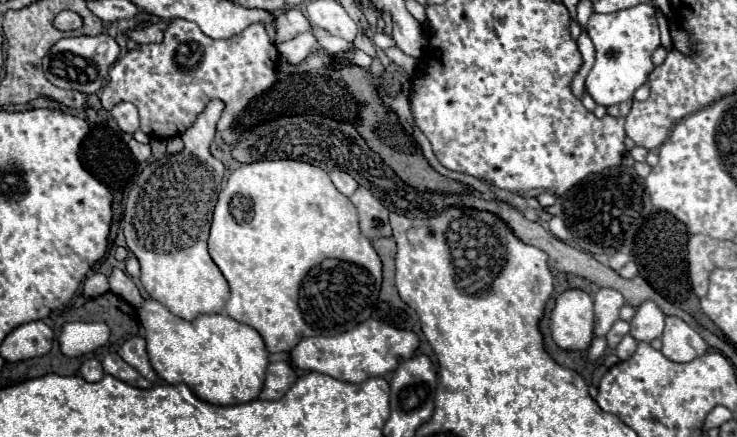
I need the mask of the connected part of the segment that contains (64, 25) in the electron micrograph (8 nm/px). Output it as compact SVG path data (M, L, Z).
M65 10L56 15L53 25L61 31L76 30L82 27L82 18L74 12Z

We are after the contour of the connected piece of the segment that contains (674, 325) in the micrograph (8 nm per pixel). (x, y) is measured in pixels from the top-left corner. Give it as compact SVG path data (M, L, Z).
M666 317L662 343L662 353L674 363L688 363L708 351L706 341L678 317Z

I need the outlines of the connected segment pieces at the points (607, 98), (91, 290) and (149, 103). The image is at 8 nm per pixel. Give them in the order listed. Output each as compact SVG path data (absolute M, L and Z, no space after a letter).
M636 5L624 11L616 13L592 13L586 27L594 47L596 47L596 59L594 67L586 77L586 93L604 107L618 105L622 101L628 101L634 97L634 91L646 83L652 65L652 53L660 47L660 33L658 23L654 17L652 5Z
M94 273L94 275L90 275L90 277L84 281L82 295L84 295L86 299L90 299L90 297L96 297L96 295L106 293L106 291L108 291L108 279L106 279L104 275L100 275L100 273Z
M174 19L168 25L162 43L138 45L110 67L110 81L100 99L106 111L118 103L132 101L140 111L140 129L150 137L162 139L184 135L206 105L212 99L220 99L224 111L216 125L216 133L229 133L236 115L248 105L248 101L264 93L276 81L276 63L278 49L270 43L270 35L260 23L246 27L232 39L214 41L206 37L196 23Z

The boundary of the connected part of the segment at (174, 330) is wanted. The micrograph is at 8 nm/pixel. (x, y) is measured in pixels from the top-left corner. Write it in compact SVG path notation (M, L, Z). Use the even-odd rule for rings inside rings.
M114 269L110 275L110 291L136 307L146 331L144 339L150 363L166 383L186 383L194 395L212 405L238 405L260 395L268 351L256 329L230 319L226 313L200 315L194 321L184 321L154 299L132 297L132 279L120 269Z

